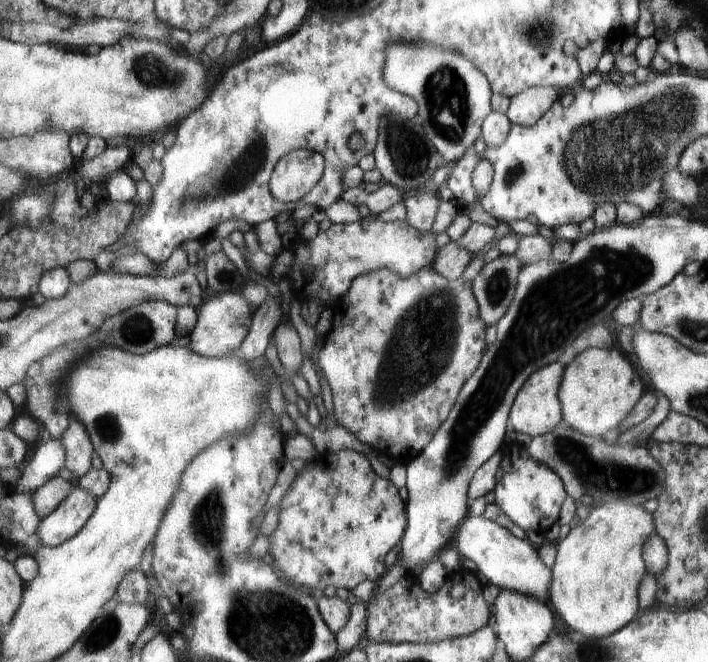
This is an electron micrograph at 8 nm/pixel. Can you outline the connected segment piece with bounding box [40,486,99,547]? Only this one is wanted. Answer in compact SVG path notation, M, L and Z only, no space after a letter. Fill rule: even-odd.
M77 486L56 512L43 519L40 536L45 546L57 547L78 536L98 507L99 498Z

